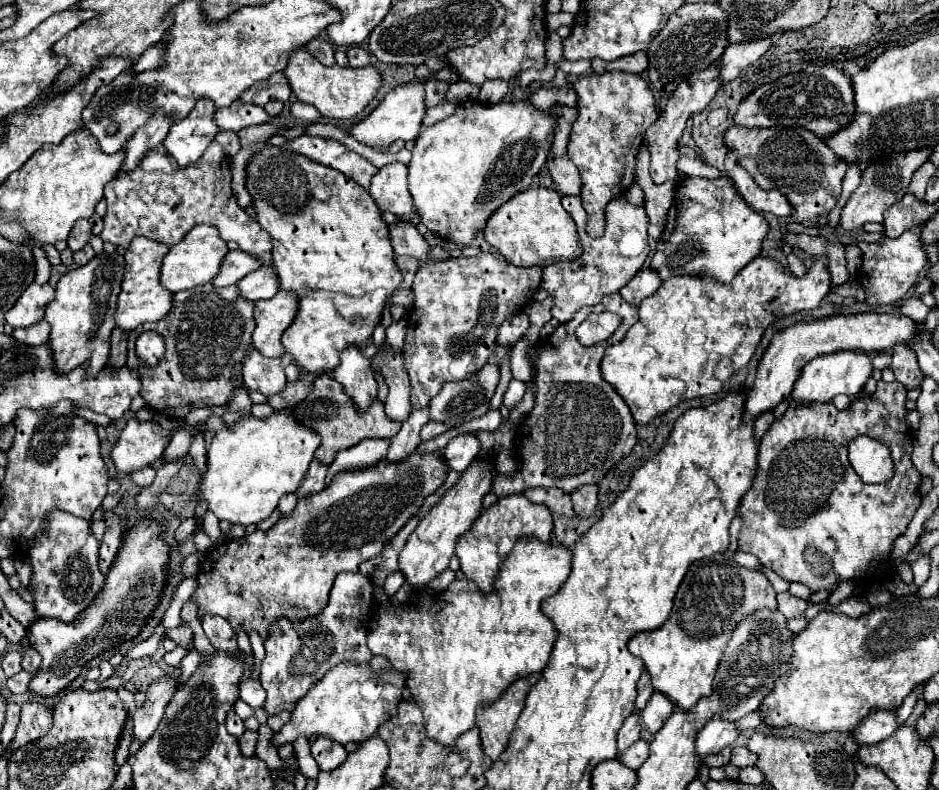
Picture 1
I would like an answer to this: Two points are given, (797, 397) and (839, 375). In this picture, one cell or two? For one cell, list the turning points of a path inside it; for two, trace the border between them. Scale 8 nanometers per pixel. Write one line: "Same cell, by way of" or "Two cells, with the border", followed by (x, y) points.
Same cell, by way of (830, 368)

